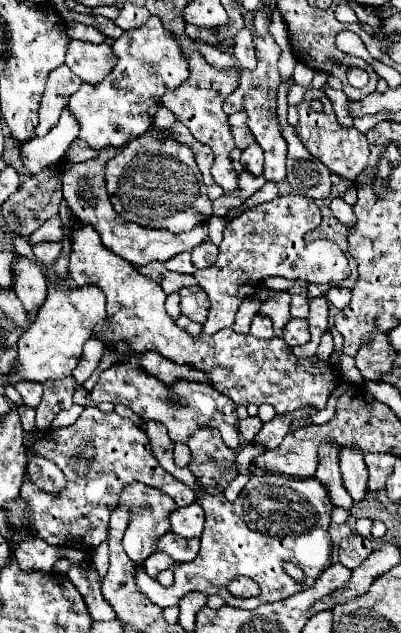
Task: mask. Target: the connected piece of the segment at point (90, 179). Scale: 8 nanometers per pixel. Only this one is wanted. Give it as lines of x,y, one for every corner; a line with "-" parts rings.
108,147
102,149
102,159
94,159
94,163
80,163
78,167
74,167
74,171
66,171
66,175
62,175
62,191
64,191
64,203
70,207
74,223
80,225
92,225
100,239
102,245
110,251
114,251
114,255
126,259
128,263
132,263
134,267
142,267
148,265
150,261
168,261
170,257
182,253
182,251
192,251
196,245
204,243
208,239
208,227
206,223
194,227
188,233
170,233
170,231
154,231
154,229
146,229
140,227
136,223
130,223
126,219
122,219
114,209
112,203
106,195
106,185
104,185
104,165
108,163
110,157
116,155
116,149

